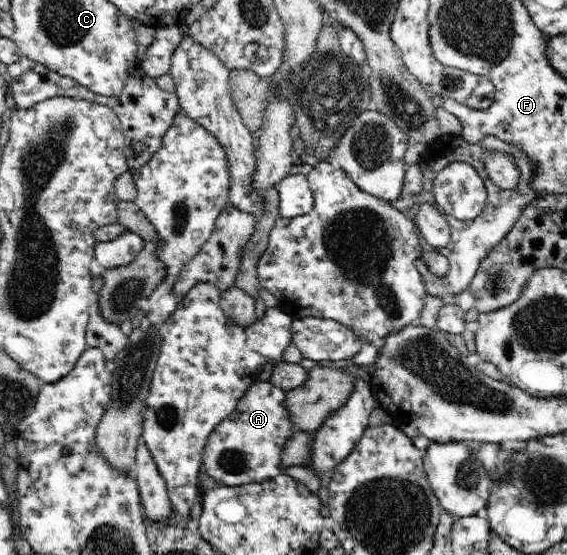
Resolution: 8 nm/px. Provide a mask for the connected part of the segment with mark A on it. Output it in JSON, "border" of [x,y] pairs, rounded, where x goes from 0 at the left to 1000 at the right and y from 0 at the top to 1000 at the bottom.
{"border":[[[457,685],[441,694],[422,719],[414,741],[372,777],[356,818],[358,850],[384,872],[404,877],[464,870],[501,849],[496,818],[515,780],[527,775],[501,732],[503,706],[476,688]]]}

